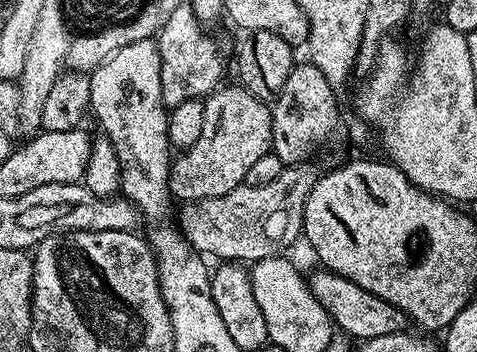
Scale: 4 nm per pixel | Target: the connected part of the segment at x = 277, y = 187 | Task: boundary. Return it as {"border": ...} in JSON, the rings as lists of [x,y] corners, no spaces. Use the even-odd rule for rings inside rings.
{"border":[[[307,162],[284,165],[281,174],[265,186],[249,186],[244,182],[229,190],[229,194],[184,203],[180,207],[183,209],[179,212],[177,227],[196,252],[207,258],[216,256],[219,262],[254,262],[278,256],[302,235],[304,203],[321,175],[320,169],[309,165]]]}

